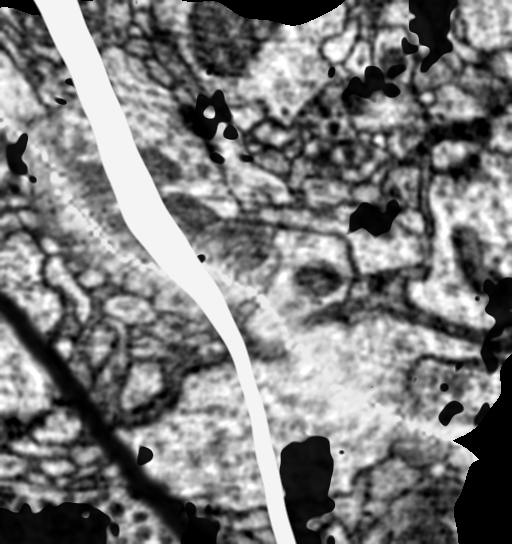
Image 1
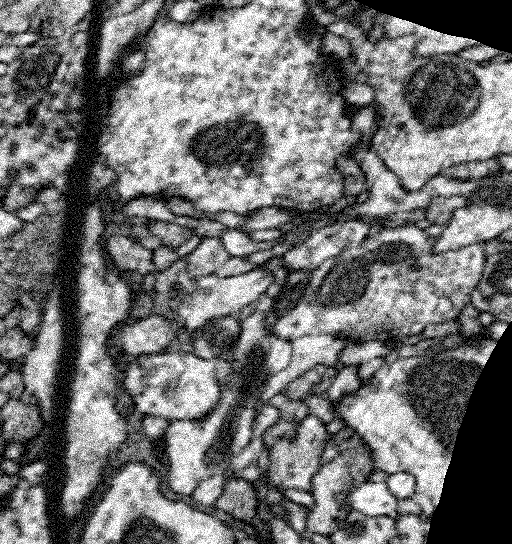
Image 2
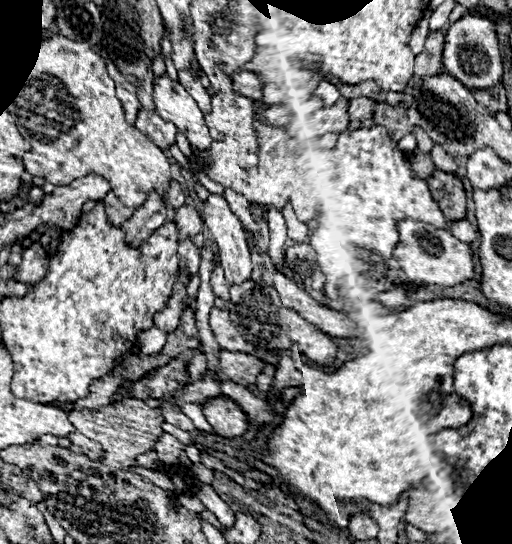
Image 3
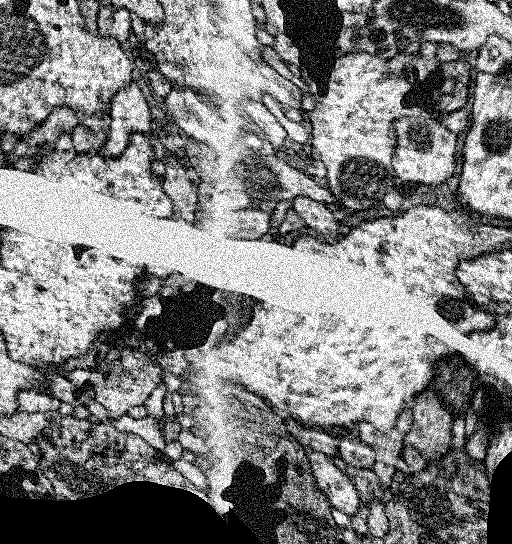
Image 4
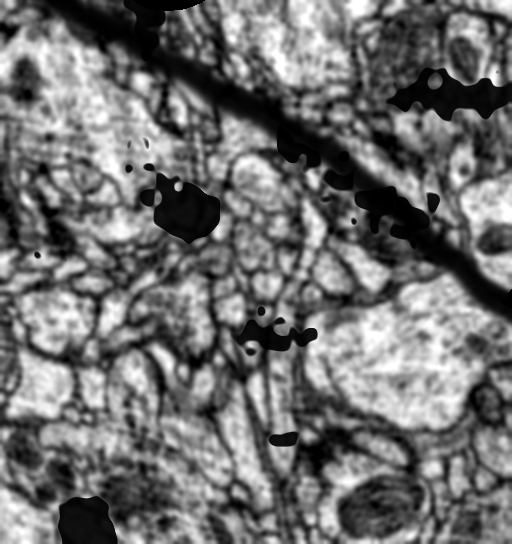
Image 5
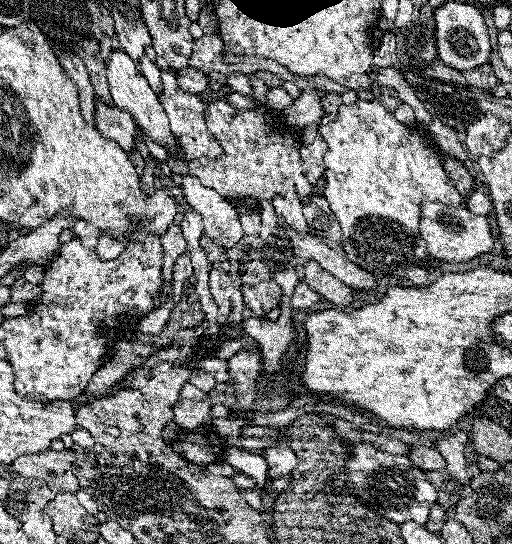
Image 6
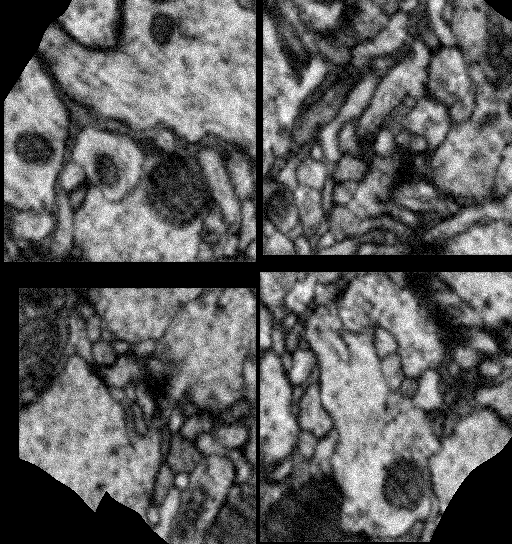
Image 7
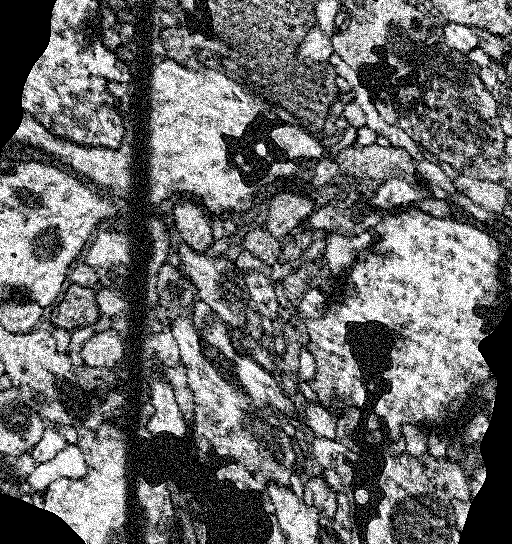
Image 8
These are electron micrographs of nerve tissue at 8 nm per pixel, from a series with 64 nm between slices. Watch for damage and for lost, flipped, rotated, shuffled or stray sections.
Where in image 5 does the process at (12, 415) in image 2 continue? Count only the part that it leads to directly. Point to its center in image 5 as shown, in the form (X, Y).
(496, 449)

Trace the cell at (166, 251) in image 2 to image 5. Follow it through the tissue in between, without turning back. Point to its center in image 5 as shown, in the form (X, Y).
(266, 287)

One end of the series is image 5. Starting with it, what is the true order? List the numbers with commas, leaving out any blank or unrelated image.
5, 7, 6, 3, 4, 8, 1, 2

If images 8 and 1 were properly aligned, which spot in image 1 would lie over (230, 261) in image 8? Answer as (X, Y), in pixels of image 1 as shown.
(190, 325)

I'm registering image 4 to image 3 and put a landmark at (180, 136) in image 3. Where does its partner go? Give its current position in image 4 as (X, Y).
(138, 30)

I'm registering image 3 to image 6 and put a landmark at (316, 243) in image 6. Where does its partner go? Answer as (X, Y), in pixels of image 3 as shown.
(296, 291)

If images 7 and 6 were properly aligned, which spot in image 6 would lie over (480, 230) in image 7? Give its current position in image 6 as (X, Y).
(70, 381)

